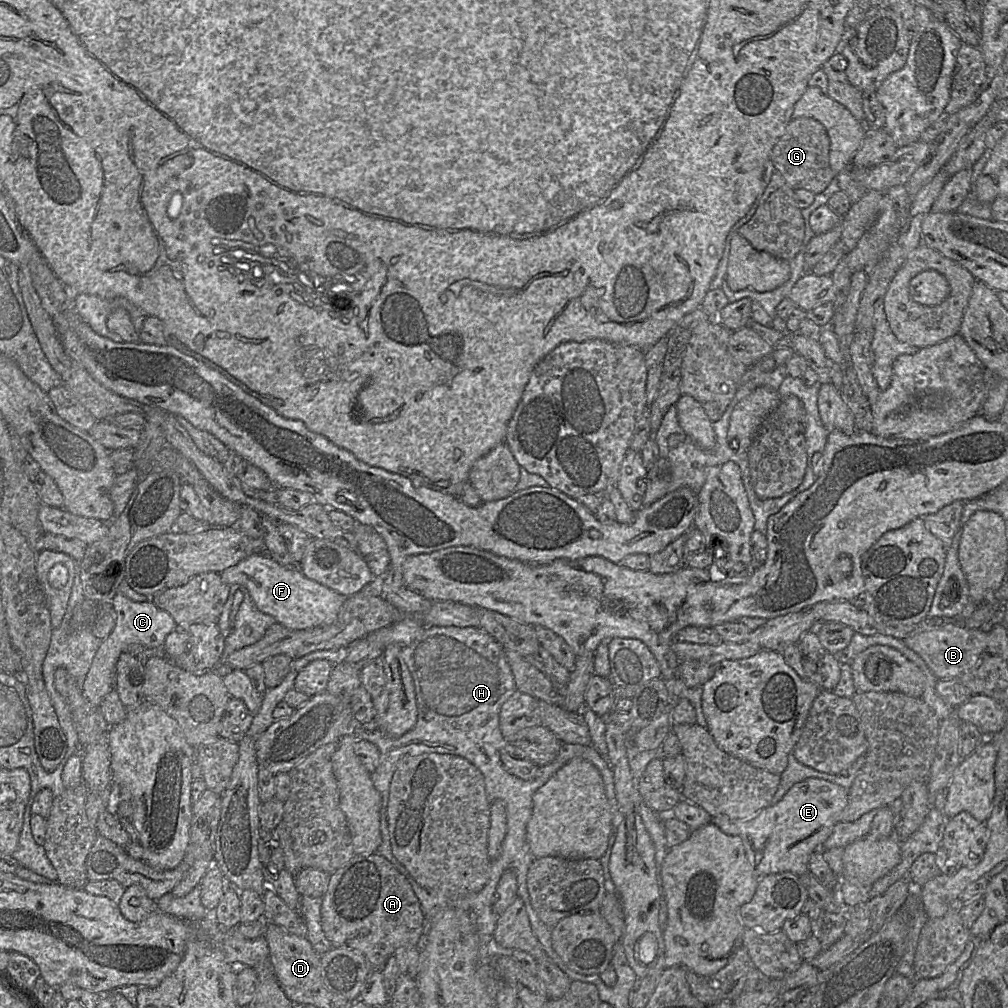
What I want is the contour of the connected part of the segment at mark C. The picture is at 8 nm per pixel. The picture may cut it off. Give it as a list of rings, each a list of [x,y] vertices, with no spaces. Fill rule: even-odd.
[[[116,593],[110,604],[115,612],[114,627],[99,646],[82,685],[83,695],[94,706],[99,706],[104,696],[115,688],[116,664],[129,646],[162,647],[166,636],[176,625],[171,615],[157,607],[150,599],[145,602],[133,602],[121,593]]]

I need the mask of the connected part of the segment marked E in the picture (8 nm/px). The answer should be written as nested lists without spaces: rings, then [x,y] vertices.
[[[808,778],[794,784],[779,802],[748,819],[733,820],[717,815],[712,817],[711,823],[724,833],[742,839],[747,859],[757,878],[784,872],[801,876],[808,873],[810,856],[830,836],[847,803],[847,790],[843,787],[823,779]]]

